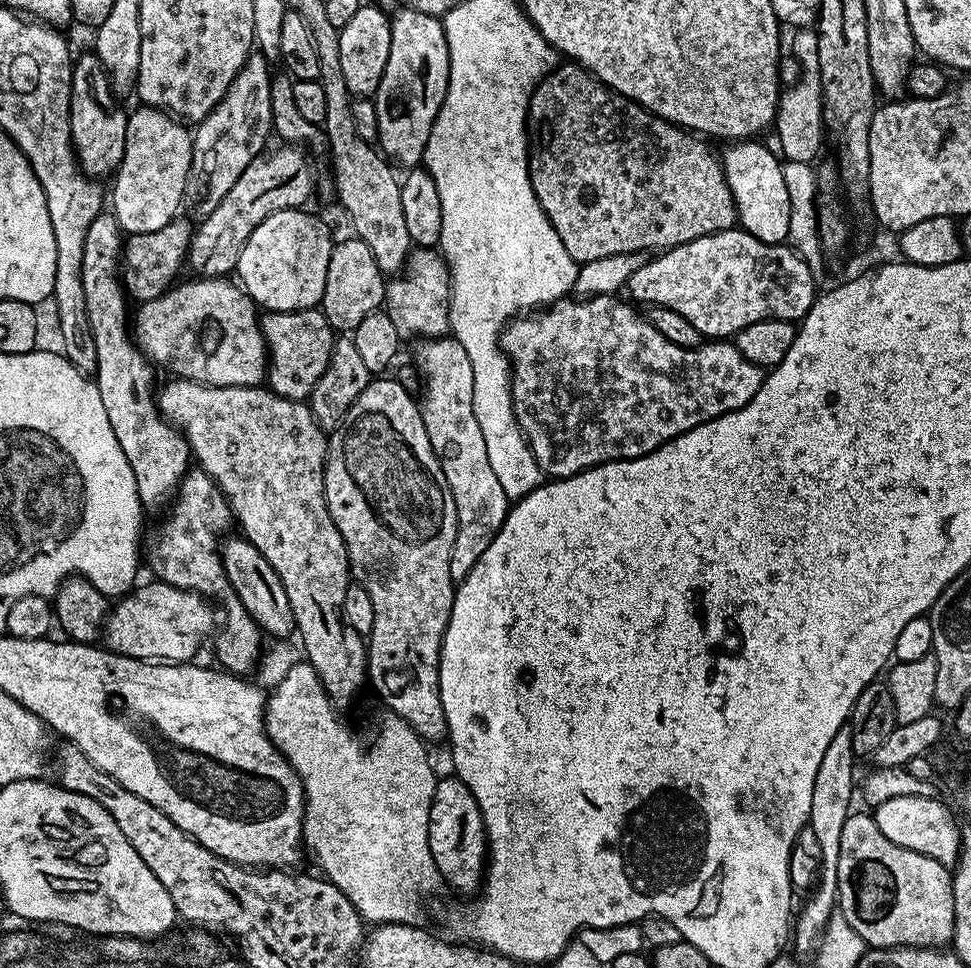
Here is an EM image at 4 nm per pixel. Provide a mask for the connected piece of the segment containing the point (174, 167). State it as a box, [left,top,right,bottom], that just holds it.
[110,106,193,234]

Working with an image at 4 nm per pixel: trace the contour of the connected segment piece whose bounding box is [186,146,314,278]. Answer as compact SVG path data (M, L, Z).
M280 146L284 148L276 148L265 151L263 154L254 158L254 162L250 162L250 166L246 166L246 170L242 170L242 178L238 178L238 182L234 182L234 186L230 186L230 194L226 194L226 198L222 198L222 202L218 202L207 213L201 224L195 225L192 241L188 247L187 267L193 268L197 277L206 276L223 276L236 272L236 264L240 261L242 254L242 246L246 246L246 242L250 238L250 234L254 234L254 230L258 230L258 226L262 226L262 222L266 222L266 218L270 218L270 214L281 212L287 208L303 209L304 204L311 198L312 192L314 196L314 180L312 184L312 168L308 165L305 149L300 146Z

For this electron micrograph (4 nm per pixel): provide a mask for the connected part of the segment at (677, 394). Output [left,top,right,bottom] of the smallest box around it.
[500,296,765,478]

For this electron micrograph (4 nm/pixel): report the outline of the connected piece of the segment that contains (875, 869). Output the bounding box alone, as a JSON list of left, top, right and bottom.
[836,810,954,950]

